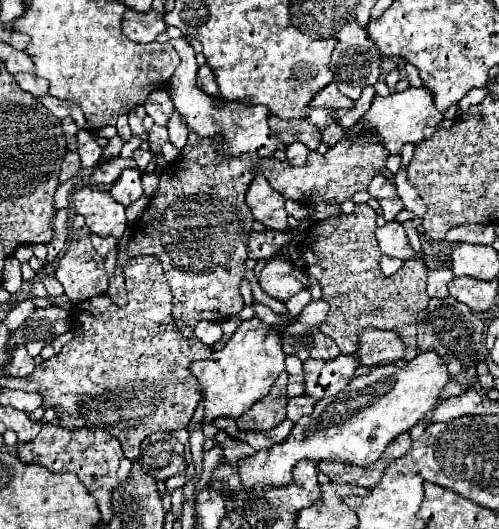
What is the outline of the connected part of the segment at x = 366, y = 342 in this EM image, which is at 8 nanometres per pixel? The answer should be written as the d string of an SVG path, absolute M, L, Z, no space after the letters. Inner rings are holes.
M366 327L358 333L356 359L360 367L388 365L402 357L404 357L404 345L396 333L382 331L376 327Z

